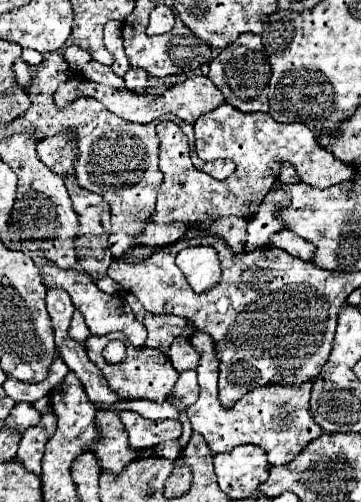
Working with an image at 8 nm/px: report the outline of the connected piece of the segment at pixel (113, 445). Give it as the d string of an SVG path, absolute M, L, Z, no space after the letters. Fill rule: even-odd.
M98 410L96 424L102 430L104 438L100 444L96 444L92 448L92 452L96 454L102 470L110 470L110 472L118 474L130 460L134 460L138 456L138 450L130 448L126 430L116 412Z

